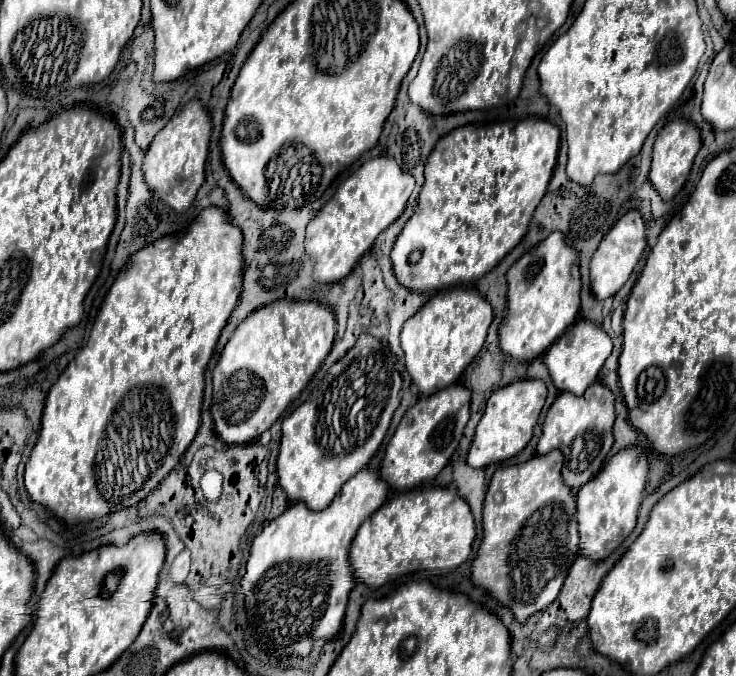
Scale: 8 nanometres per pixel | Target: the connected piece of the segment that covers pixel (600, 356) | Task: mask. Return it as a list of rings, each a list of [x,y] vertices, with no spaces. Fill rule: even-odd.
[[[578,320],[574,322],[544,354],[544,362],[550,370],[550,378],[554,386],[560,392],[572,392],[576,396],[582,396],[582,392],[598,378],[598,372],[604,364],[604,360],[612,352],[612,340],[602,330],[602,326],[590,322],[590,320]]]

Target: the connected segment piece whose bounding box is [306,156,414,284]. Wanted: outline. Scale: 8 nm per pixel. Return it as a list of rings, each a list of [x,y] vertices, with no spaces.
[[[378,156],[364,162],[346,182],[342,182],[334,198],[306,226],[306,252],[314,260],[314,280],[330,284],[346,278],[364,252],[372,248],[378,234],[404,212],[412,190],[414,178],[402,172],[390,156]]]

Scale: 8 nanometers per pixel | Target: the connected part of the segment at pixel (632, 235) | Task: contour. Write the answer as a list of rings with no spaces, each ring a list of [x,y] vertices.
[[[630,210],[602,238],[598,252],[594,252],[594,256],[590,260],[590,282],[592,282],[592,292],[594,292],[596,300],[606,300],[606,298],[614,296],[626,284],[634,266],[638,264],[640,256],[644,254],[644,248],[646,248],[646,228],[644,228],[642,214],[638,210]]]

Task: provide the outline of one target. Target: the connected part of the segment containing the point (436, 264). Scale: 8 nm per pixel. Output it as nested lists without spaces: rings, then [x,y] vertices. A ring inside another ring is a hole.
[[[524,118],[520,122],[505,121],[489,125],[468,124],[454,128],[446,136],[442,136],[438,140],[438,144],[434,146],[432,154],[428,156],[428,162],[426,162],[426,168],[424,168],[426,182],[424,182],[424,186],[420,190],[416,212],[410,216],[410,220],[404,226],[404,230],[396,238],[392,254],[390,254],[392,256],[392,268],[394,268],[394,274],[396,274],[396,280],[404,288],[410,288],[414,292],[418,292],[418,290],[430,292],[430,290],[440,290],[440,288],[448,288],[448,286],[470,286],[478,278],[482,278],[486,272],[490,272],[522,240],[522,236],[526,234],[526,228],[528,228],[528,224],[532,220],[532,214],[534,214],[536,206],[540,204],[540,200],[542,200],[542,196],[546,192],[546,186],[548,186],[548,182],[552,178],[552,172],[554,172],[554,166],[556,166],[556,156],[558,156],[558,142],[560,142],[560,130],[558,130],[558,126],[554,126],[552,122],[542,120],[542,118]],[[416,252],[418,252],[420,258],[412,260]]]

